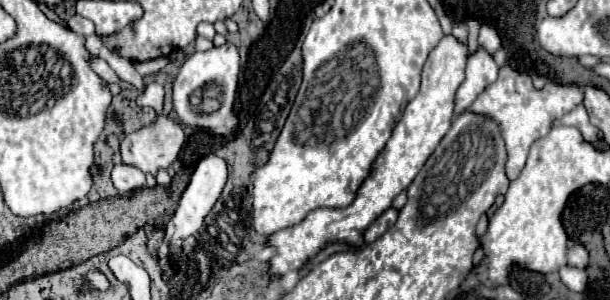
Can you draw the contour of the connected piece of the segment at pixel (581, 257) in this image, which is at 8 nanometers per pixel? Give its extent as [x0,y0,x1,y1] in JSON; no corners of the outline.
[567,243,589,269]

